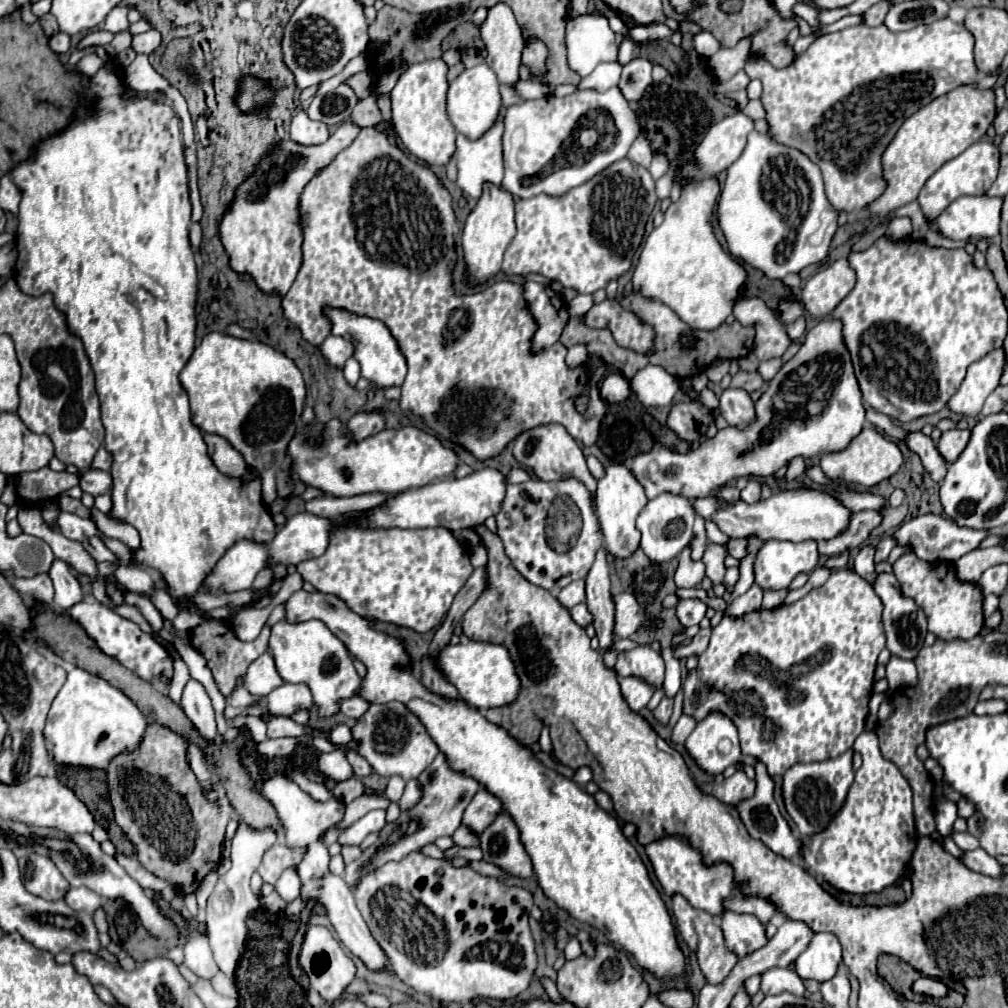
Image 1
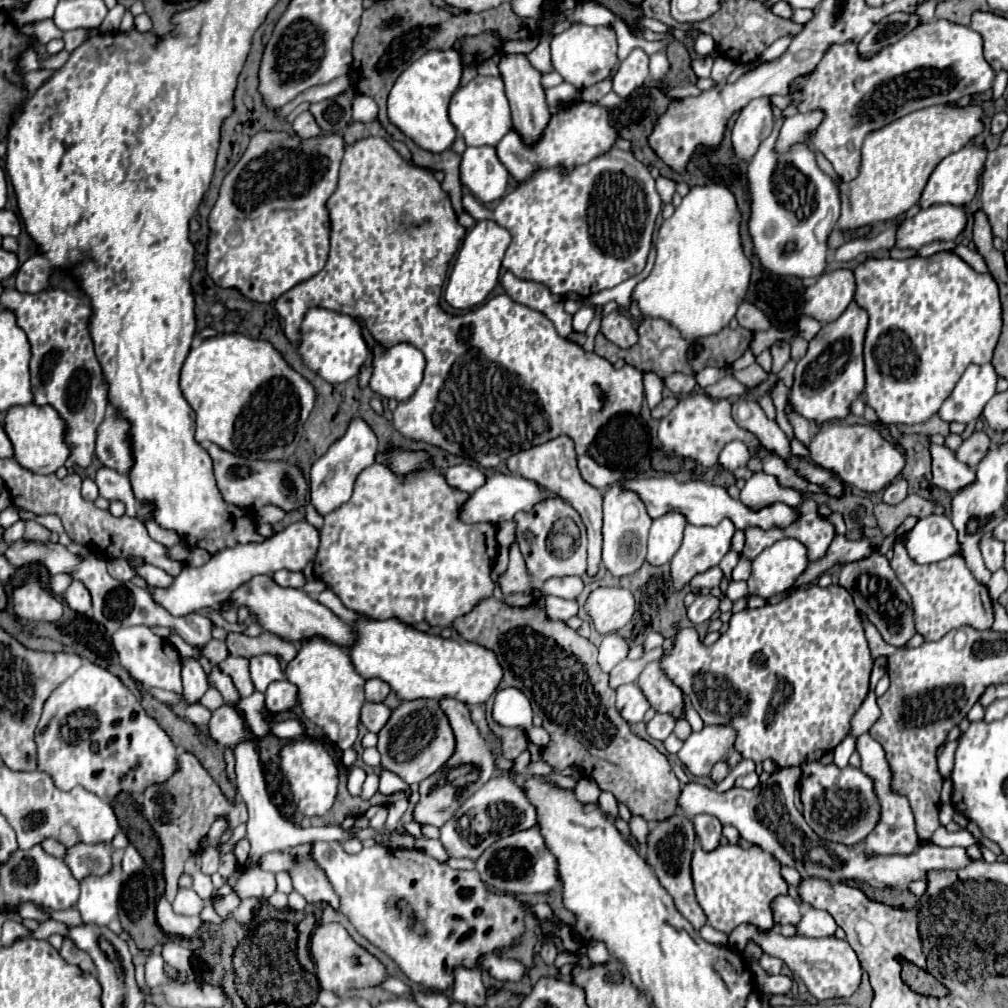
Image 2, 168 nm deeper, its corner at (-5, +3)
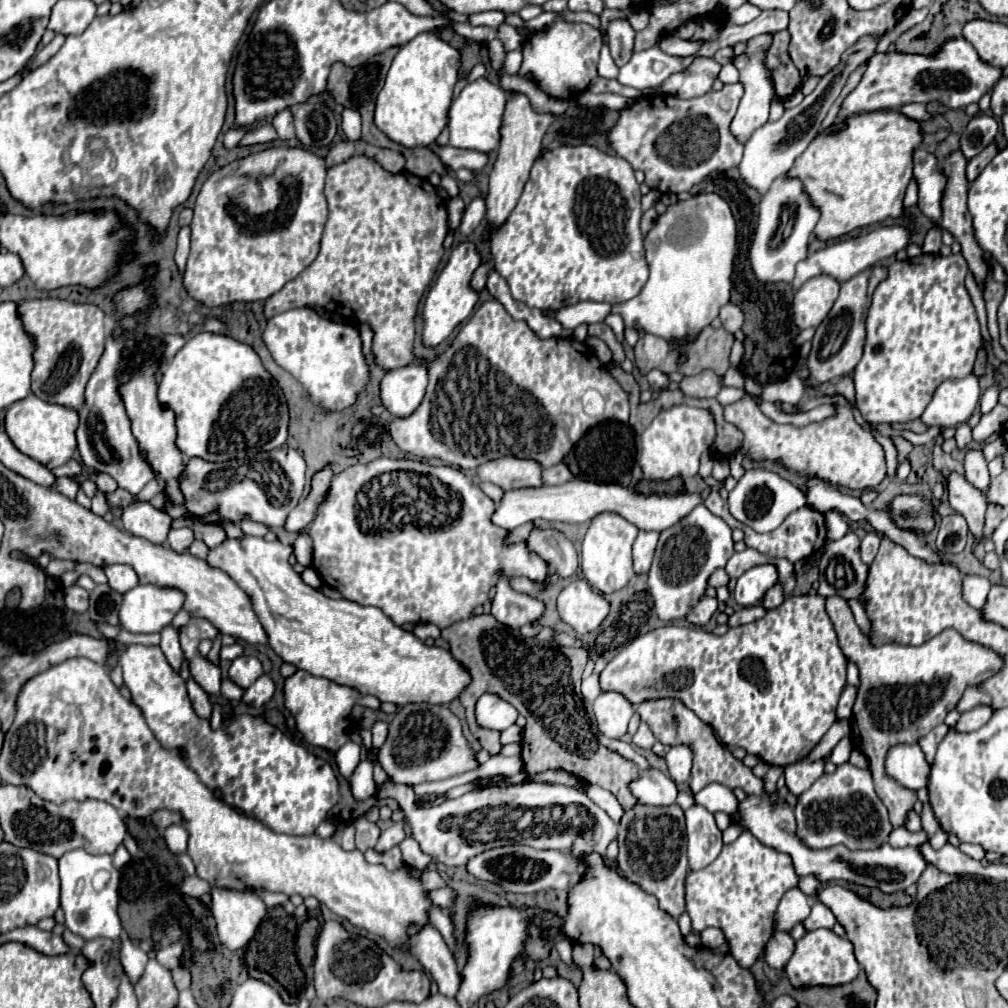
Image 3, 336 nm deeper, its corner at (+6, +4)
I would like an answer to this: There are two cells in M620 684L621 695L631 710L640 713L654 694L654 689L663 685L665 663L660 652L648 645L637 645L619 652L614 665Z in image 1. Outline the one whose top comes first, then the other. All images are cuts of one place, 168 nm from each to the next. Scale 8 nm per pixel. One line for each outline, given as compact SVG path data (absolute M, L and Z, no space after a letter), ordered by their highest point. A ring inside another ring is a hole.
M638 644L630 650L619 652L614 669L619 678L637 676L652 684L654 689L663 685L665 663L660 652L648 645Z
M637 676L620 677L618 682L621 695L625 698L631 710L640 713L642 708L647 707L647 703L654 694L652 684Z

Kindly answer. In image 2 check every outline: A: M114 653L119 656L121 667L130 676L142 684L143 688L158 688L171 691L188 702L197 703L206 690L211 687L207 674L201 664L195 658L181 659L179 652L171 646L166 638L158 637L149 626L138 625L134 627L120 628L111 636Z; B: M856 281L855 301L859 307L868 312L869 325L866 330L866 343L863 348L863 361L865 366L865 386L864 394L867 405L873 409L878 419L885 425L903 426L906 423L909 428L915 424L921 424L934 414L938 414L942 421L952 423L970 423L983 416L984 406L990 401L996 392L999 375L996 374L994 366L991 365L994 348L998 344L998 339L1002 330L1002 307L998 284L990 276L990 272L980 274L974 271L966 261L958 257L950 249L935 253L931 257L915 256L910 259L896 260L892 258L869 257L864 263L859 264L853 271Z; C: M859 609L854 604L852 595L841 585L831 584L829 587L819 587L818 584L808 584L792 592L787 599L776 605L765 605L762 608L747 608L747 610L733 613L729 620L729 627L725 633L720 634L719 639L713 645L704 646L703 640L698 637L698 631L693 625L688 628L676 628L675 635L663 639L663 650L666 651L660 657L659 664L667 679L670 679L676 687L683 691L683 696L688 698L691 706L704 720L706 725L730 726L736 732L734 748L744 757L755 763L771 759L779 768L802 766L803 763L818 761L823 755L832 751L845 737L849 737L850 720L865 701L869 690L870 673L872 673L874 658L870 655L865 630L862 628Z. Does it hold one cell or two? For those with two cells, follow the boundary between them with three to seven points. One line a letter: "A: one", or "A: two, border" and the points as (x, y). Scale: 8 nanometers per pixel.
A: two, border (182, 659), (180, 661), (180, 678), (183, 696)
B: two, border (990, 363), (972, 363), (961, 374), (949, 395), (939, 406), (936, 411), (937, 413)
C: one

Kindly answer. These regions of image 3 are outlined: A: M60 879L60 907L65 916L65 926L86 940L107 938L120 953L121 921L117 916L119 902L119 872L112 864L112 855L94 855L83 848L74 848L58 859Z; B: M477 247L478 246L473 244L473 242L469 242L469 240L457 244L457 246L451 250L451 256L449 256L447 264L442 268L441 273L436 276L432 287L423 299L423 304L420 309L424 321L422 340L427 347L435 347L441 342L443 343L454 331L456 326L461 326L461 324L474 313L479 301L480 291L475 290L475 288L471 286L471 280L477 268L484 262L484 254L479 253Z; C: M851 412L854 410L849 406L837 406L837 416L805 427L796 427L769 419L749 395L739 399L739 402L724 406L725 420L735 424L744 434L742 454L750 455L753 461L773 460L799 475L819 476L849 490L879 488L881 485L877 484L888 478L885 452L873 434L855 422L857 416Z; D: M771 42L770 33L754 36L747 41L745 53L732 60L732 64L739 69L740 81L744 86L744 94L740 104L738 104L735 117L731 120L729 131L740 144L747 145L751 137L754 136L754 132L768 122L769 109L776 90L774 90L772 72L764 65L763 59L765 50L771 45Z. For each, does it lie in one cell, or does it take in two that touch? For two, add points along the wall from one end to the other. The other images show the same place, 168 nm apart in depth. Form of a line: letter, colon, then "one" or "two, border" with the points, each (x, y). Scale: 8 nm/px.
A: one
B: one
C: one
D: one

